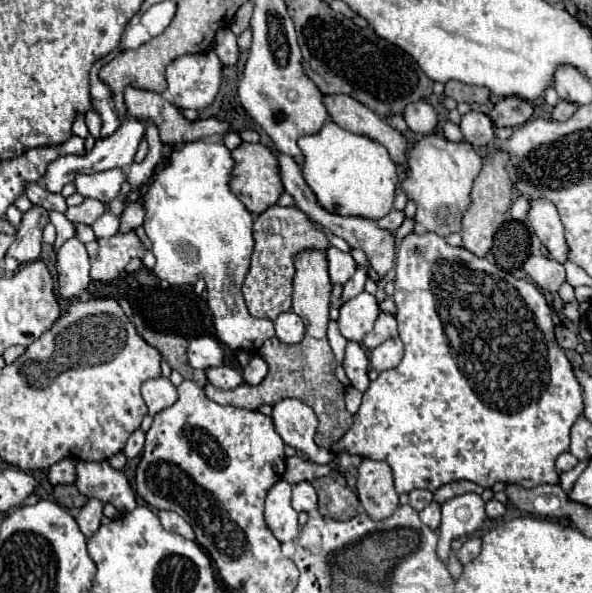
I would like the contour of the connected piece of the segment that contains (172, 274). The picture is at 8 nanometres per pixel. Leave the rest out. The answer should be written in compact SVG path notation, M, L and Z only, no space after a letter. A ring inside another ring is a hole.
M207 140L187 142L185 148L175 150L175 154L171 154L171 166L167 166L163 174L155 174L155 182L151 184L151 190L147 190L145 202L147 214L143 226L149 240L153 242L153 254L157 258L157 264L153 268L155 276L167 280L171 286L195 284L199 278L203 278L207 284L207 302L213 314L217 338L231 350L243 348L249 352L259 352L263 342L275 336L275 328L273 322L267 318L253 318L241 294L241 284L249 272L255 240L253 240L253 214L243 206L243 202L235 196L235 192L229 186L233 178L233 166L235 162L231 158L231 150L227 150L225 144ZM231 288L237 310L231 308Z

